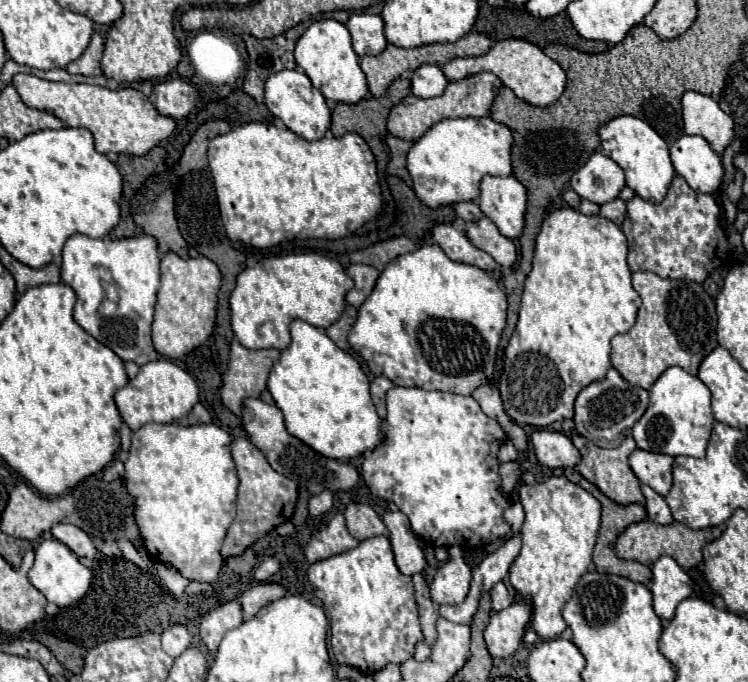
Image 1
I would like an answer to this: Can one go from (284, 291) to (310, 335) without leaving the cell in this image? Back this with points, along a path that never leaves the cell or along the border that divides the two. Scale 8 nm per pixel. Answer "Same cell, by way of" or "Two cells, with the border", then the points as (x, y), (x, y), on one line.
Two cells, with the border (281, 351), (290, 345), (289, 327), (295, 319), (304, 320), (304, 322), (316, 326), (316, 328), (325, 329)

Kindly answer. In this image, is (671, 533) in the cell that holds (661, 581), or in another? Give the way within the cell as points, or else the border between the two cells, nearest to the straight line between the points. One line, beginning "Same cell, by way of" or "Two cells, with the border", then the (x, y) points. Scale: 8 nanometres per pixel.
Two cells, with the border (651, 567), (658, 558), (668, 555), (674, 558), (687, 571)

